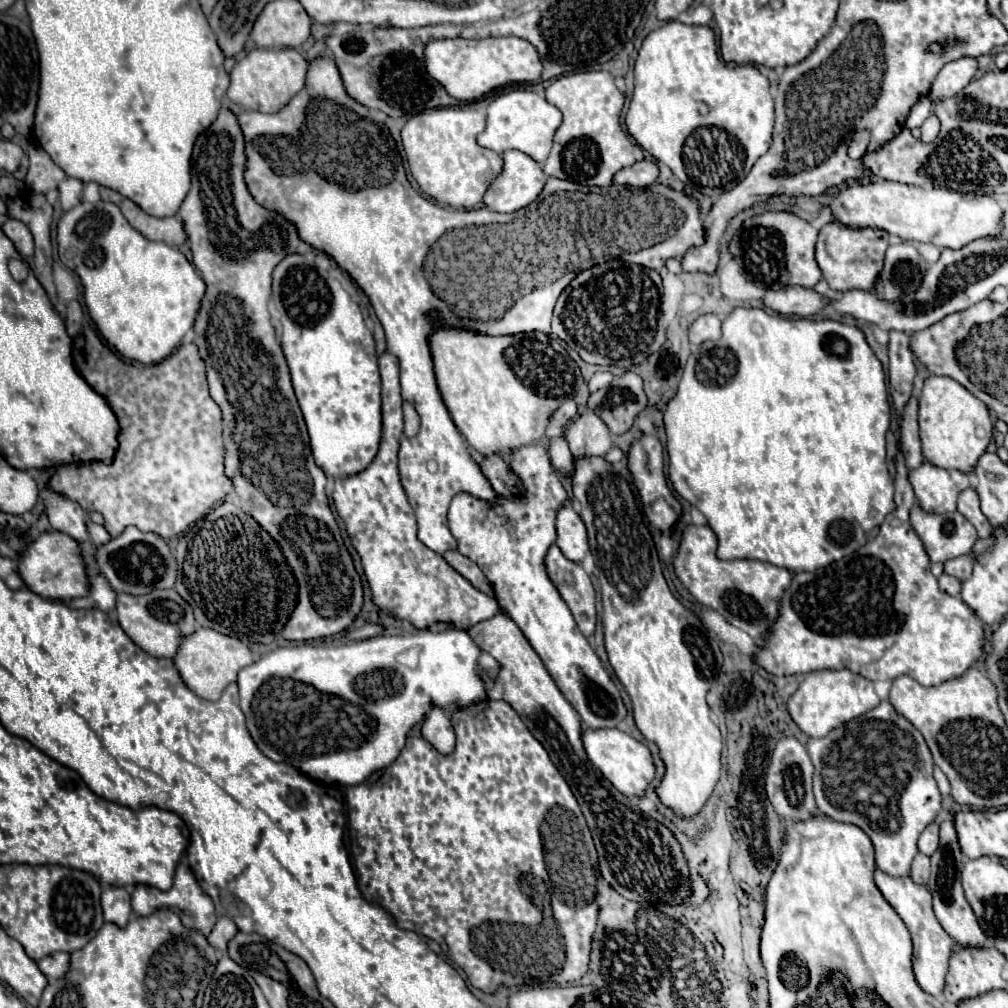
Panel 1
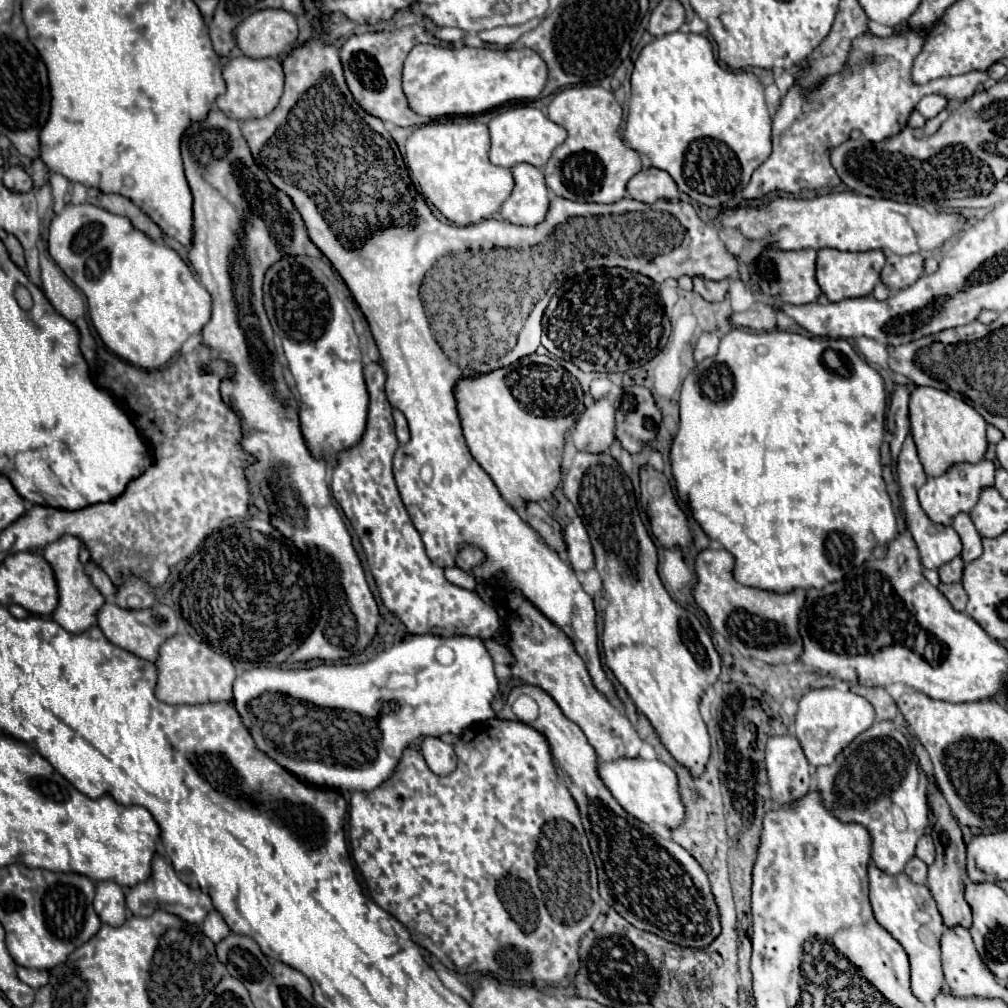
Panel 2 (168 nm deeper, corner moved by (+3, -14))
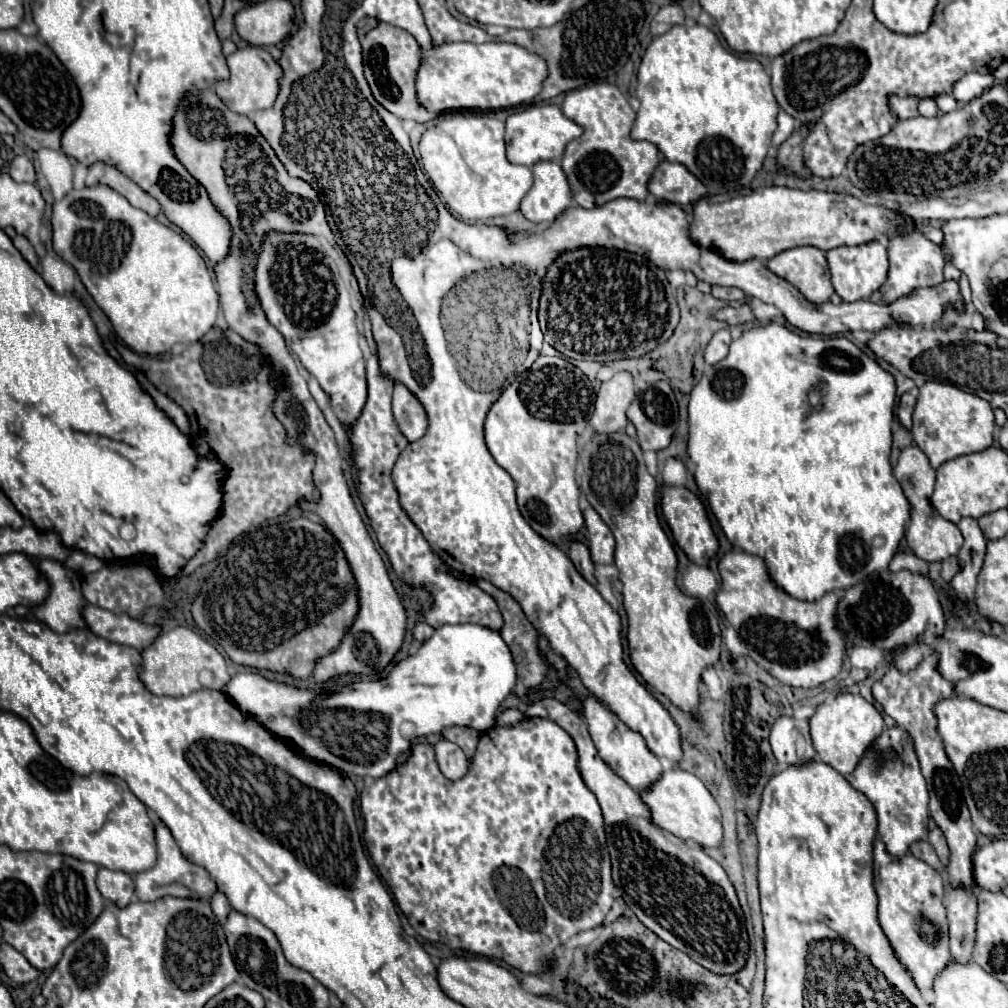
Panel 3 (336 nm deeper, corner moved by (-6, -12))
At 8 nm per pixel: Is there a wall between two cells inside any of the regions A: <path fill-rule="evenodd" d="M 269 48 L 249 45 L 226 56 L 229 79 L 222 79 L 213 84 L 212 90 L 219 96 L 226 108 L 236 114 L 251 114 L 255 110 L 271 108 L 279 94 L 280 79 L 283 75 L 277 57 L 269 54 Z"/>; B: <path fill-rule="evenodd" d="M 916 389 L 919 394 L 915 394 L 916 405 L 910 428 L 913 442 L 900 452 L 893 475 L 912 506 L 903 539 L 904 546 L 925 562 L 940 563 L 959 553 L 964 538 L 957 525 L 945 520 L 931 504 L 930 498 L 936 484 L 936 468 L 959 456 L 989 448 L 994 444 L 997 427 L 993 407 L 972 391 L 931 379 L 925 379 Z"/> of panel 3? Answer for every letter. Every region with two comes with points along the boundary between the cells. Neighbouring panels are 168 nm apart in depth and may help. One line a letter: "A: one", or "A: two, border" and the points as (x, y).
A: one
B: two, border (911, 443), (919, 448), (935, 469)

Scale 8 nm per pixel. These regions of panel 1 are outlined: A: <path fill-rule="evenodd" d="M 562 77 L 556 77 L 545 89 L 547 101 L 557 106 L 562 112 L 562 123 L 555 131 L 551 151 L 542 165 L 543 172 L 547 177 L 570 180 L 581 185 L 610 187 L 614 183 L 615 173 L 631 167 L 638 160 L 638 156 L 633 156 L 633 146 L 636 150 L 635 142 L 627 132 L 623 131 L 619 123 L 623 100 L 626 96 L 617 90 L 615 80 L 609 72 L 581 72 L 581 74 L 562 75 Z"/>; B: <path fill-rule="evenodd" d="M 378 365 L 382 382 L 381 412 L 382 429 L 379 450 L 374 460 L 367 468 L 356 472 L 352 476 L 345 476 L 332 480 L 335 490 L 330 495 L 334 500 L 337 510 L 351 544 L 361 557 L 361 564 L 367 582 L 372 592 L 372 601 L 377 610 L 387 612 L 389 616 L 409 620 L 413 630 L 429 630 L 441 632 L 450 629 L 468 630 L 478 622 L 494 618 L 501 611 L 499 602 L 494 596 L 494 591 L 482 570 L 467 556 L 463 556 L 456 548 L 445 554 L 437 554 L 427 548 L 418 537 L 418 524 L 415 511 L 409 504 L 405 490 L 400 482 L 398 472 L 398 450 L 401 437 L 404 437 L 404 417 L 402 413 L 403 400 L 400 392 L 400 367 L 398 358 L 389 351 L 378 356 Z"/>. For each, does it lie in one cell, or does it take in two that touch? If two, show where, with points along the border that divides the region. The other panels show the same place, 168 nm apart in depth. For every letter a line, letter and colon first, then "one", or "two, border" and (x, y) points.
A: one
B: two, border (442, 554), (442, 557), (475, 587), (480, 591), (493, 595)

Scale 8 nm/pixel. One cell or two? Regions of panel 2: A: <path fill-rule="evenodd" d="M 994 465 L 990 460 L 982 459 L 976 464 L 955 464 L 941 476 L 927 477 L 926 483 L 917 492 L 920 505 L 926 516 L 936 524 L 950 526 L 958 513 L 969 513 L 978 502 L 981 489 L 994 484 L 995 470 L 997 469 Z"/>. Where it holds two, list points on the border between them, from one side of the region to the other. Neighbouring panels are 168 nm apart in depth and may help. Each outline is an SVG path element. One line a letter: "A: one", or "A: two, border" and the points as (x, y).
A: one

